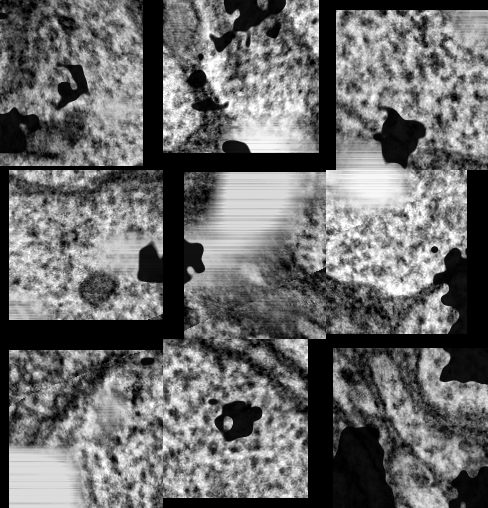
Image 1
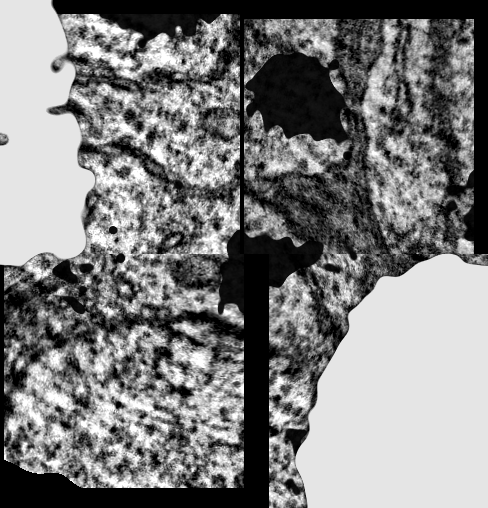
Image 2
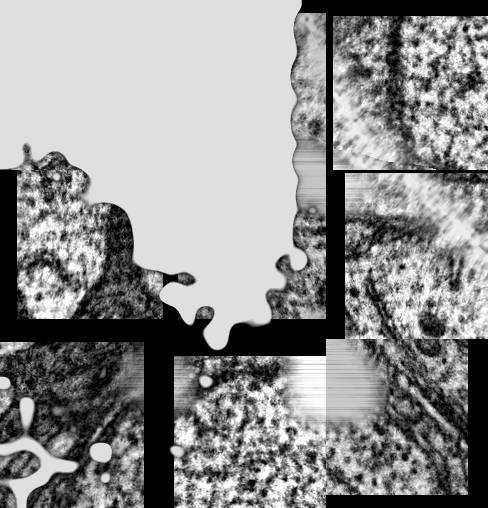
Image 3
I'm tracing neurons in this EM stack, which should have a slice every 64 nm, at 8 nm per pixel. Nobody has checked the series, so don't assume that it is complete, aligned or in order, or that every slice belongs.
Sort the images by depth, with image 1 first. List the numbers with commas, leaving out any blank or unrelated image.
1, 2, 3

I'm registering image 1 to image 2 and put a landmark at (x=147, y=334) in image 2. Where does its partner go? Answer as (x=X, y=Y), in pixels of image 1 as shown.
(x=118, y=374)

